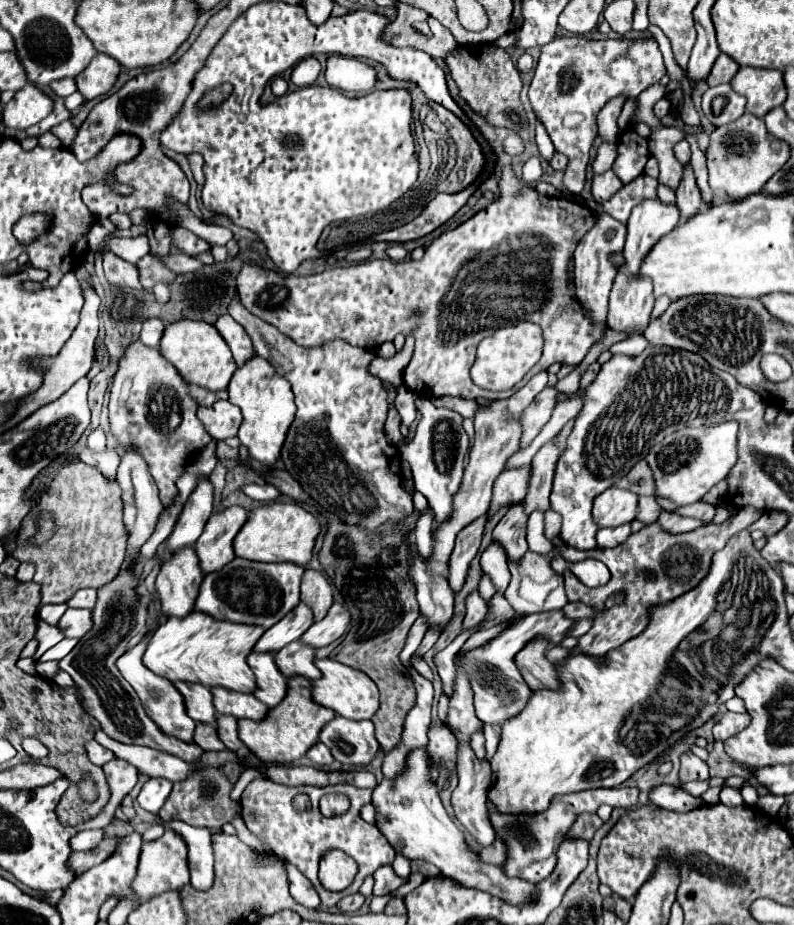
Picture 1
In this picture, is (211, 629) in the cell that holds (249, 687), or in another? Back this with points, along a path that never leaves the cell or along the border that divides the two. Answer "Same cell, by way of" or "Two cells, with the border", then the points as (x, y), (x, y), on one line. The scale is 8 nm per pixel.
Same cell, by way of (201, 640)

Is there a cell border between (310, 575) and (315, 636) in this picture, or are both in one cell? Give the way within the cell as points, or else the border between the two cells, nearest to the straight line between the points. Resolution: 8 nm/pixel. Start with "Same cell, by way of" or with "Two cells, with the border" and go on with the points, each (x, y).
Two cells, with the border (316, 621), (323, 620), (323, 618), (325, 618), (325, 616), (329, 613), (329, 610), (331, 609), (331, 606), (334, 604), (334, 602)

